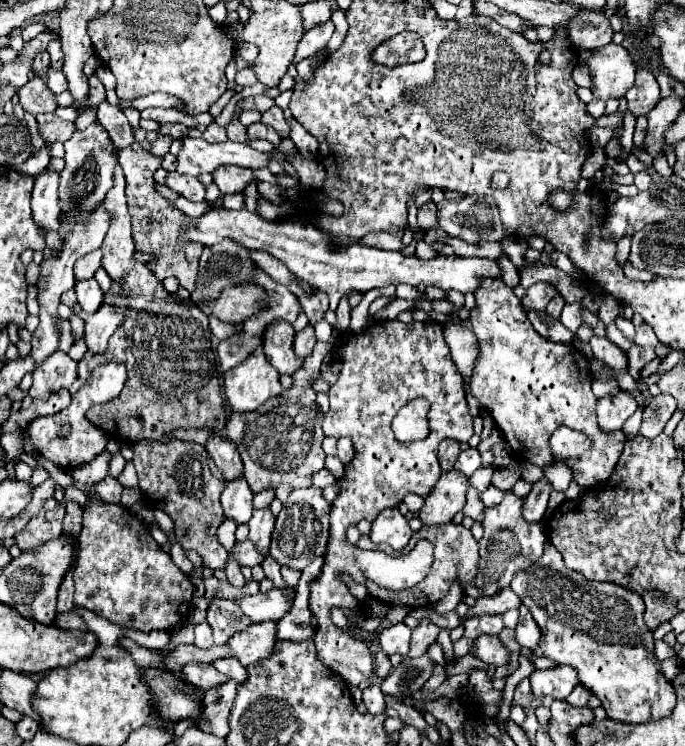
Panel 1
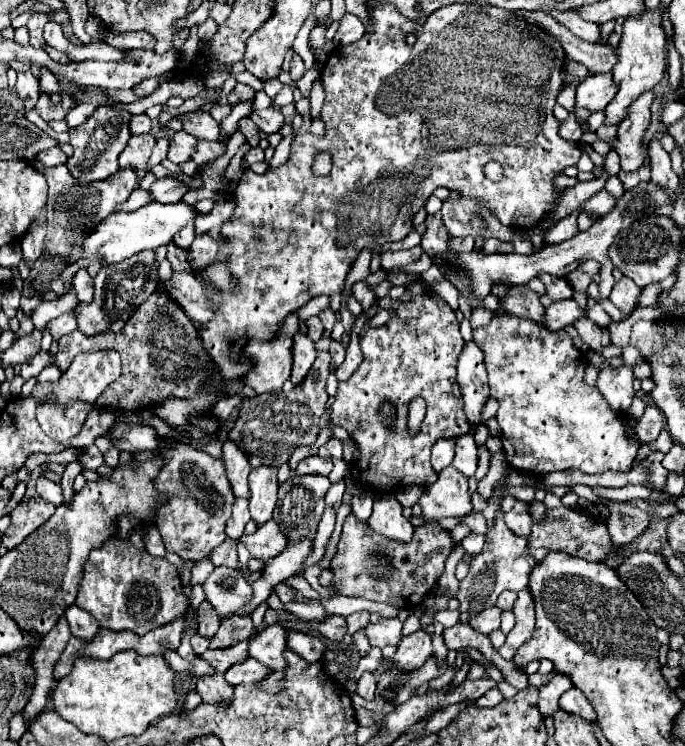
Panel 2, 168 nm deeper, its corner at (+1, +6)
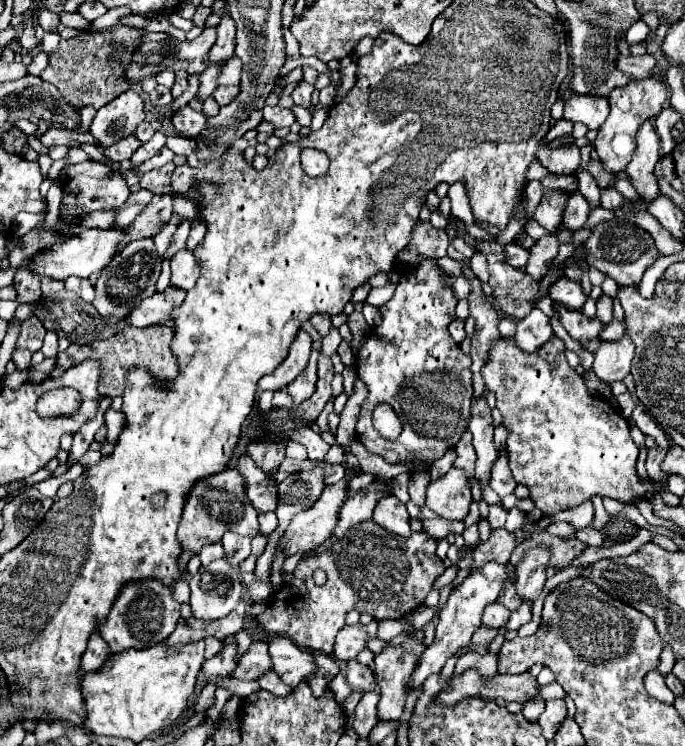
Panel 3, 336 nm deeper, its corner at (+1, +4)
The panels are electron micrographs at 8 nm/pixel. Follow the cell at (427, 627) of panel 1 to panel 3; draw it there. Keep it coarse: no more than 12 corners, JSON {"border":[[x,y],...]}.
{"border":[[386,646],[374,658],[378,722],[398,722],[418,656]]}

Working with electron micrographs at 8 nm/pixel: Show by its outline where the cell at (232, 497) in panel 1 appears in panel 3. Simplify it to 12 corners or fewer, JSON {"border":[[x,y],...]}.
{"border":[[224,534],[226,560],[232,566],[250,556],[250,538]]}

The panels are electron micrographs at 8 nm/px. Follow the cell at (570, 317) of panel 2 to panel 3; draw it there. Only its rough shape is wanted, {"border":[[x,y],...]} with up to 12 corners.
{"border":[[534,308],[518,320],[514,342],[536,352],[550,340],[550,318]]}

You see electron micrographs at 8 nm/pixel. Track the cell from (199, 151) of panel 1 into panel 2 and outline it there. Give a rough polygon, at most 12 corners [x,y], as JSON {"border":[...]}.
{"border":[[176,132],[170,142],[168,160],[188,162],[196,140],[192,134]]}

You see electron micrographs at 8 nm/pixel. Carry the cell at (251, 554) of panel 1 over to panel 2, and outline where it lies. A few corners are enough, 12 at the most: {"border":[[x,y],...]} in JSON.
{"border":[[268,520],[240,542],[252,558],[274,558],[288,546],[284,532]]}

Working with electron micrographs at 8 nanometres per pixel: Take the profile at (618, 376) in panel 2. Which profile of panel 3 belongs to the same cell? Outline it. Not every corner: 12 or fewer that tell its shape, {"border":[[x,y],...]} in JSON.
{"border":[[624,334],[594,352],[594,372],[612,384],[630,374],[634,344]]}

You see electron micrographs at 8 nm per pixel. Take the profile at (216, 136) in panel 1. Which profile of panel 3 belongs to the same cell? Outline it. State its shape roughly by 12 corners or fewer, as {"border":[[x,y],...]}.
{"border":[[184,106],[172,114],[178,134],[196,138],[206,126],[202,112]]}

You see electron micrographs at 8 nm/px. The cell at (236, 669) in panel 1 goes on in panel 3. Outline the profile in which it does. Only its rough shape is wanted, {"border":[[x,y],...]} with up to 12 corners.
{"border":[[274,670],[260,676],[260,688],[274,696],[292,694]]}

